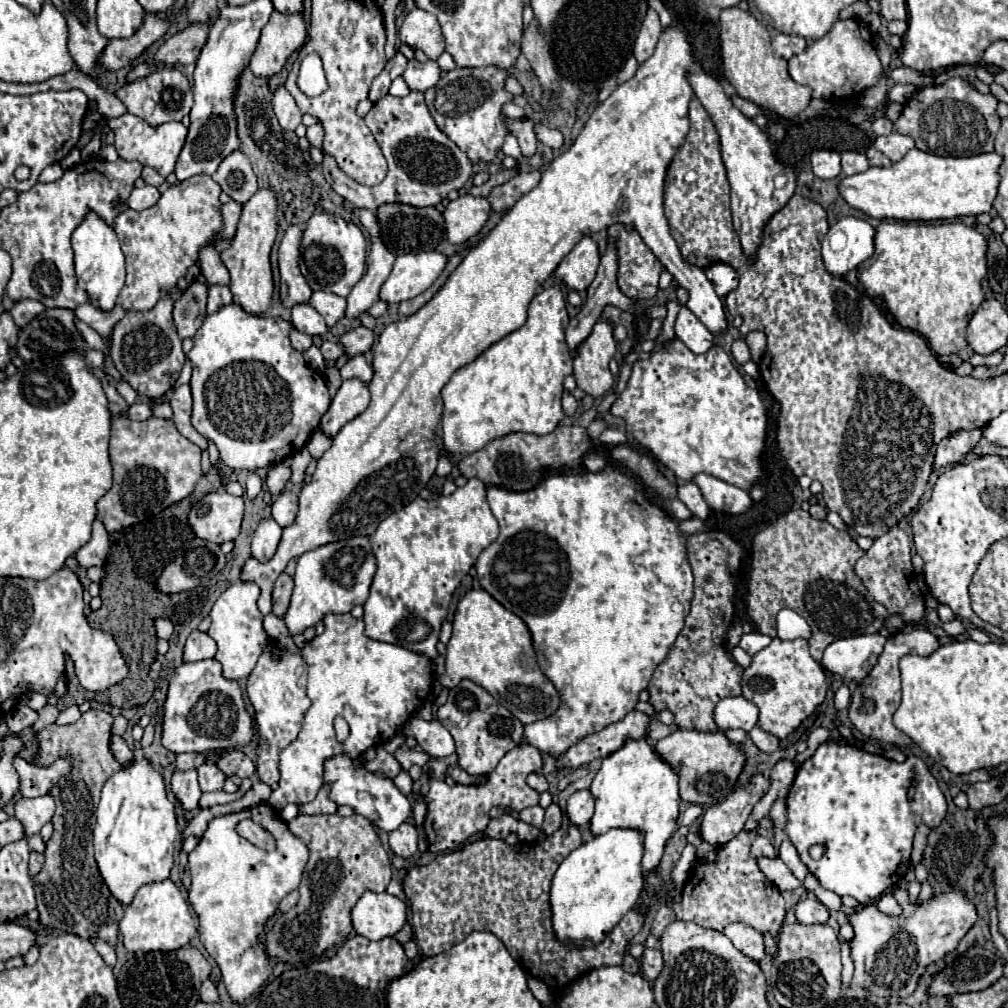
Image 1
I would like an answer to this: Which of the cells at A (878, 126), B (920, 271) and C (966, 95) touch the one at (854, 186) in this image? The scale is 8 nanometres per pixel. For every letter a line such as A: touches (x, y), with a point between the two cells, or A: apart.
A: apart
B: touches (905, 220)
C: touches (952, 155)

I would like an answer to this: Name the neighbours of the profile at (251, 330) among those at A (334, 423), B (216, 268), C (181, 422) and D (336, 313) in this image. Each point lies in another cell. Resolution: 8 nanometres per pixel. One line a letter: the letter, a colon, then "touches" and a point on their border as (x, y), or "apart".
A: touches (323, 413)
B: apart
C: touches (191, 415)
D: apart

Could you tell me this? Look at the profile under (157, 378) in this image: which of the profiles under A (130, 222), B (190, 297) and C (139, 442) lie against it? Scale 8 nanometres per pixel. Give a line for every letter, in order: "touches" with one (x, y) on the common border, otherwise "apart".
A: touches (154, 306)
B: touches (173, 319)
C: apart

